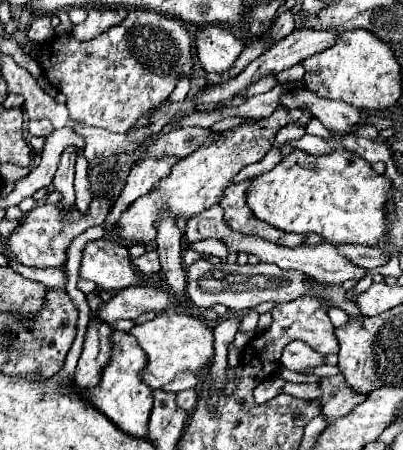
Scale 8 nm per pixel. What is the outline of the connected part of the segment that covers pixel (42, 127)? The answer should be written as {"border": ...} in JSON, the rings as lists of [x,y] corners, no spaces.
{"border":[[[40,119],[40,121],[30,121],[28,131],[30,131],[30,135],[36,135],[36,137],[48,137],[54,131],[54,127],[50,125],[50,121]]]}

